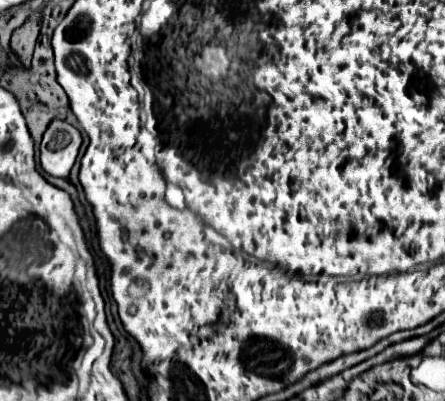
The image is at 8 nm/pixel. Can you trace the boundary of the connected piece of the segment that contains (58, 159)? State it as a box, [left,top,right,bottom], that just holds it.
[40,120,82,178]

